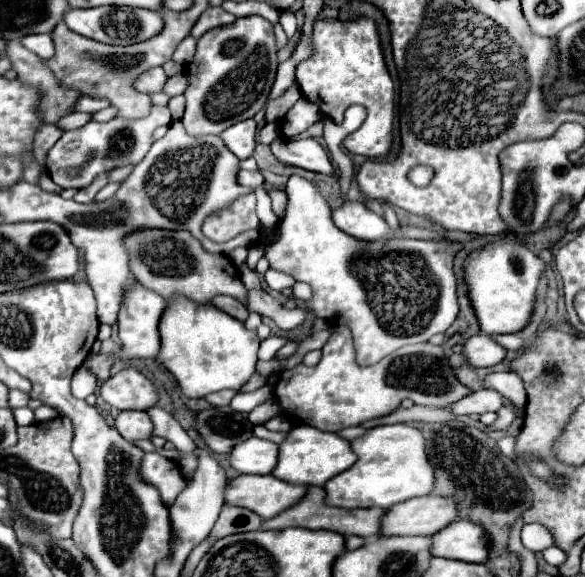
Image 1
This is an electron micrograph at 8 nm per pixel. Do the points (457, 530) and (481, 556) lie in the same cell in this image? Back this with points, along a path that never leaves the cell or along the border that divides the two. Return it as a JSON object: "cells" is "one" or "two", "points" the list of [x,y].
{"cells":"one","points":[[458,531],[463,543]]}

